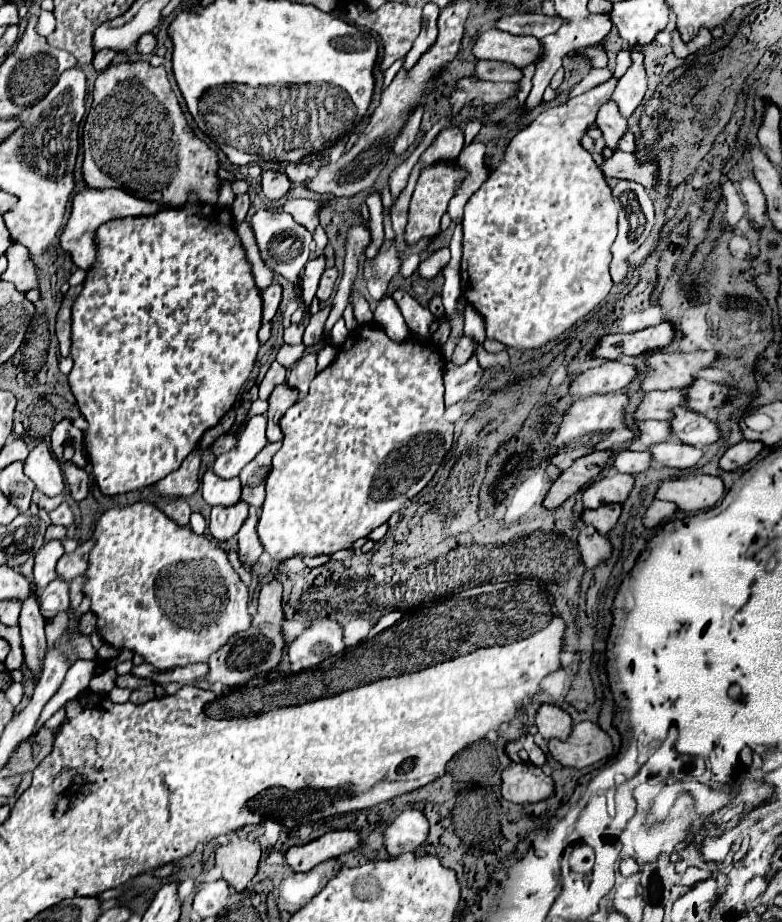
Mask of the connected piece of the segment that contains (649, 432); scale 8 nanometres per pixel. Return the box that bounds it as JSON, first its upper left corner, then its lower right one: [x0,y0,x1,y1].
[630,421,674,451]

